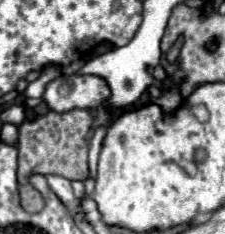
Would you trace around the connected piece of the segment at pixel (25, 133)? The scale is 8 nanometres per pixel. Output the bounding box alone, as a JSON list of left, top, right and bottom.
[19,110,93,212]

